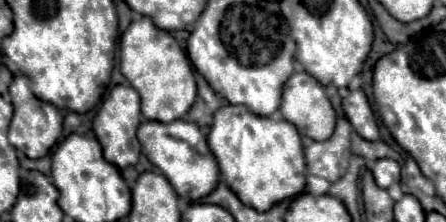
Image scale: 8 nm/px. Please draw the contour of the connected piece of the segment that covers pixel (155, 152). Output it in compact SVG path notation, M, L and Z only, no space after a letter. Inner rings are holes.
M143 121L137 131L137 139L141 141L143 153L149 157L153 165L157 165L163 175L169 179L173 189L179 197L187 199L201 199L207 197L219 183L219 167L215 155L207 147L207 137L193 121L173 121L173 123L159 123L159 121Z

